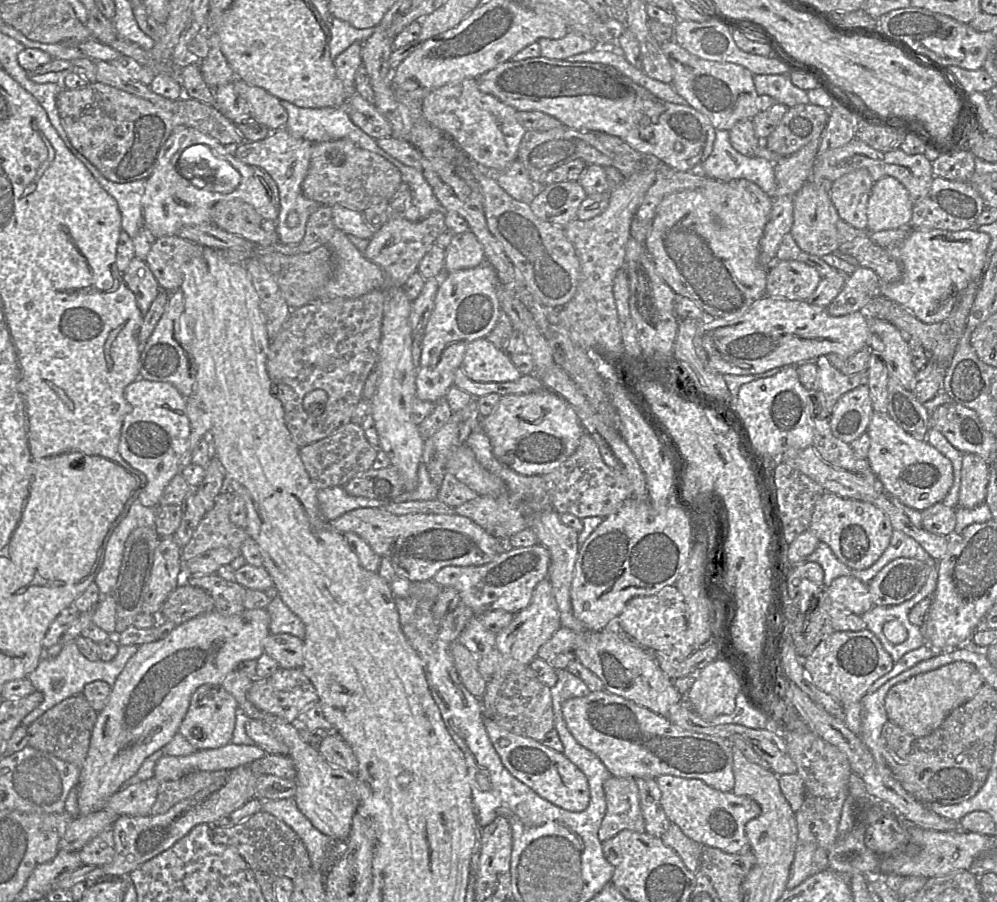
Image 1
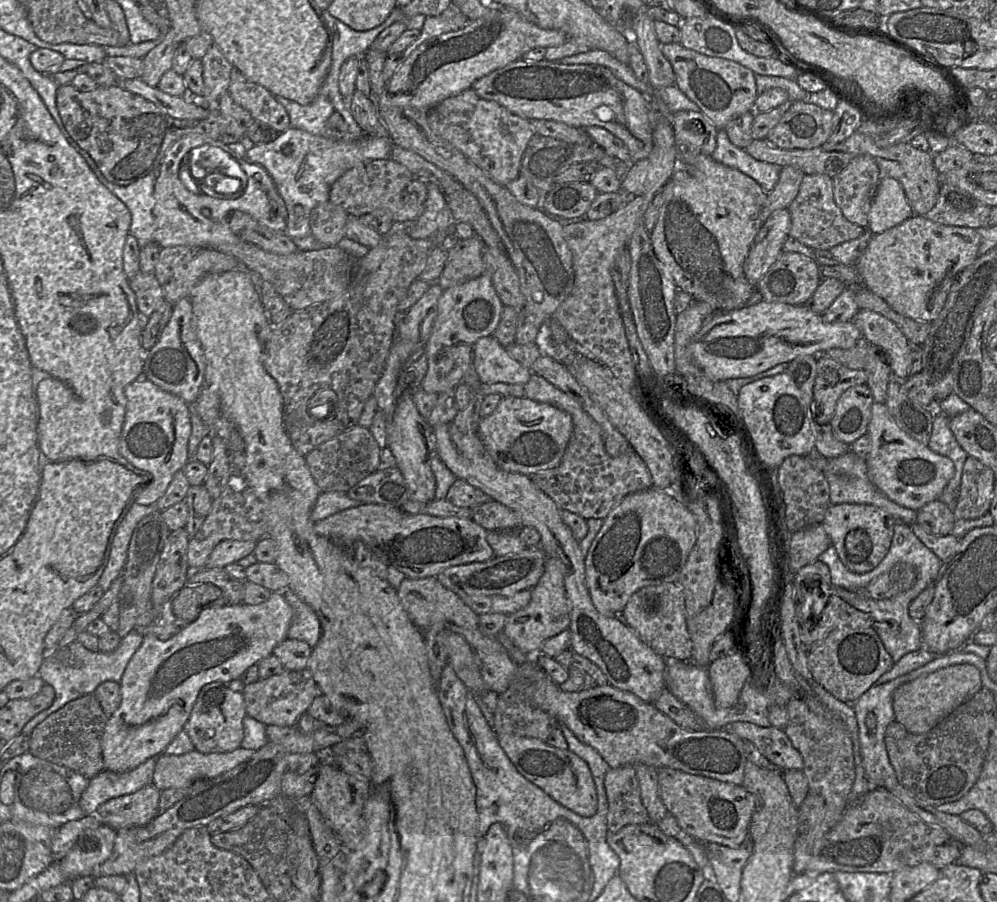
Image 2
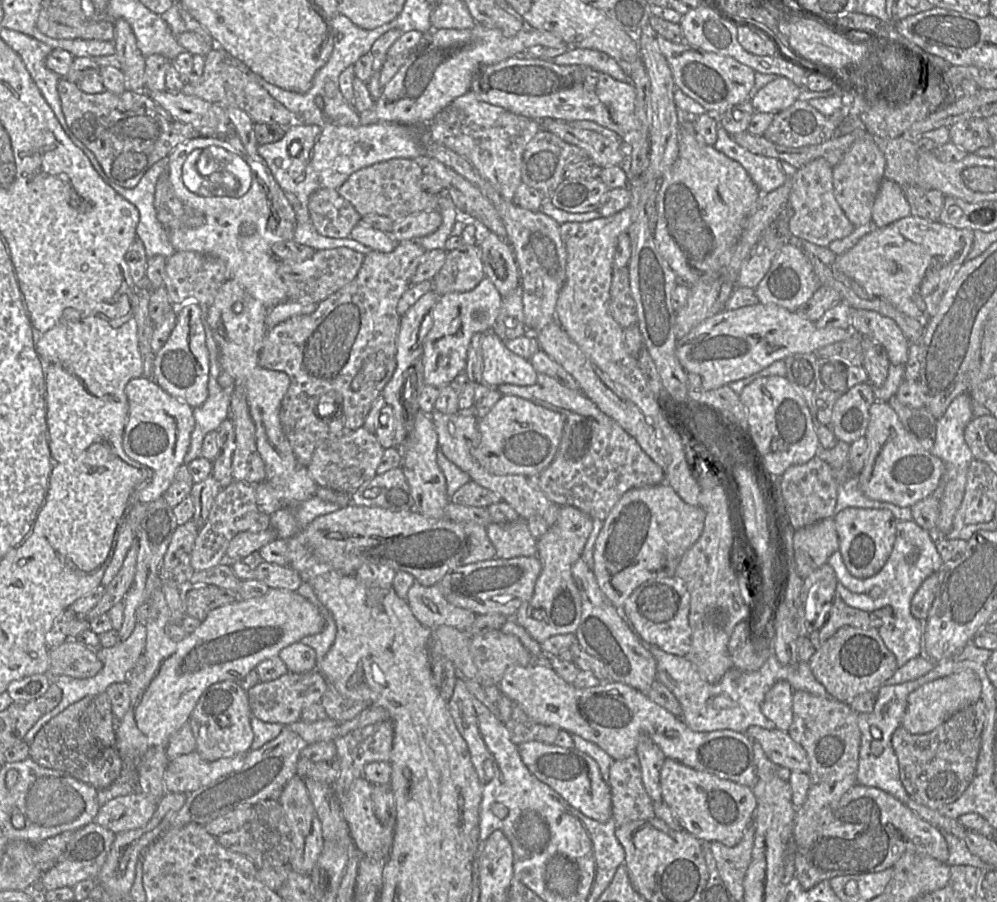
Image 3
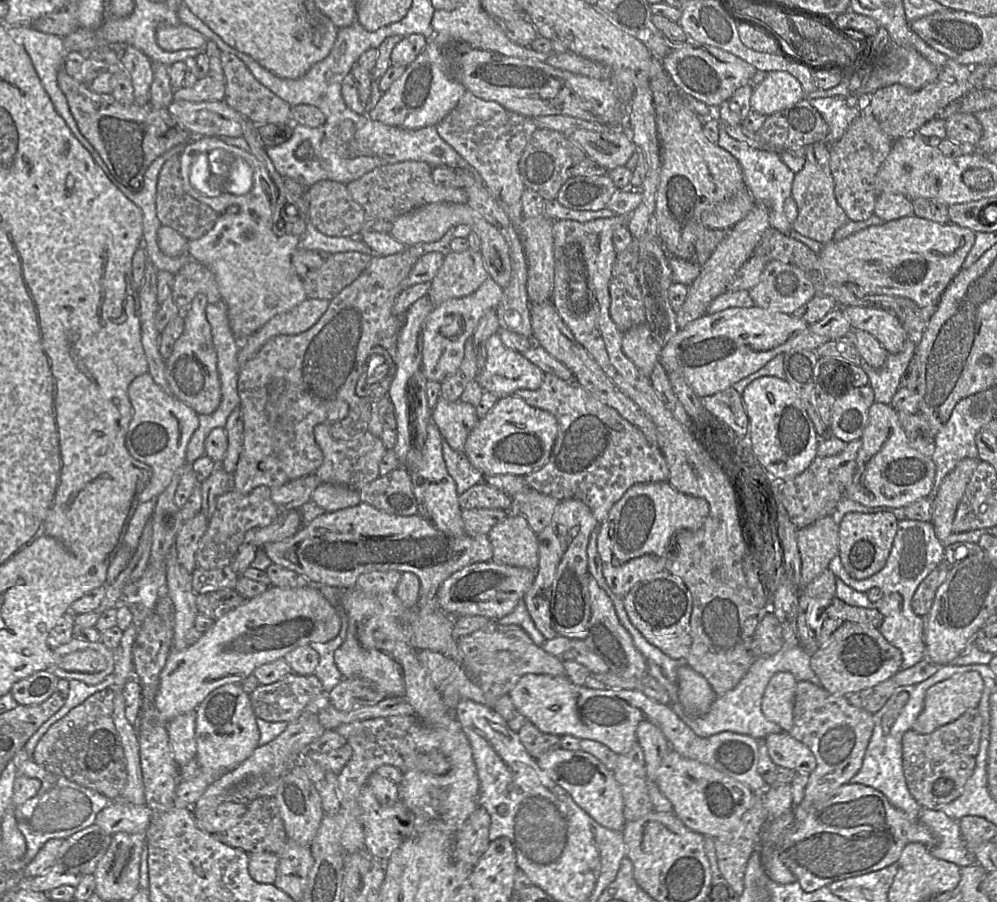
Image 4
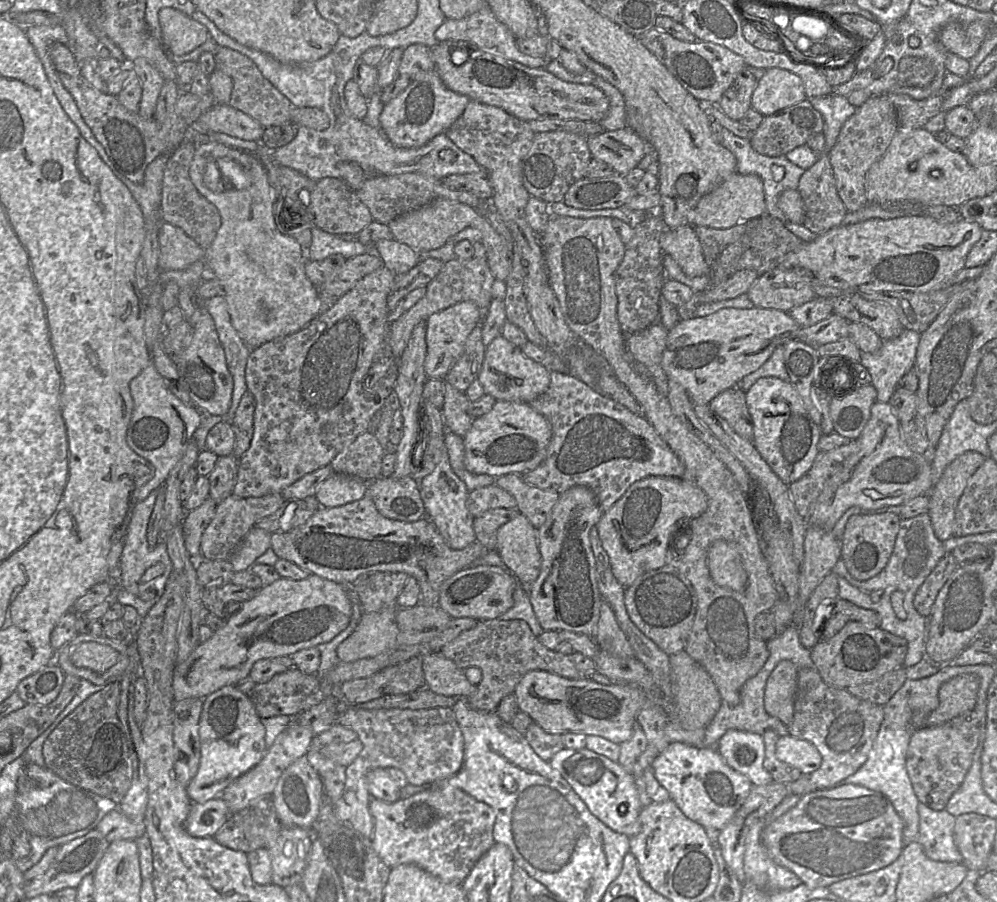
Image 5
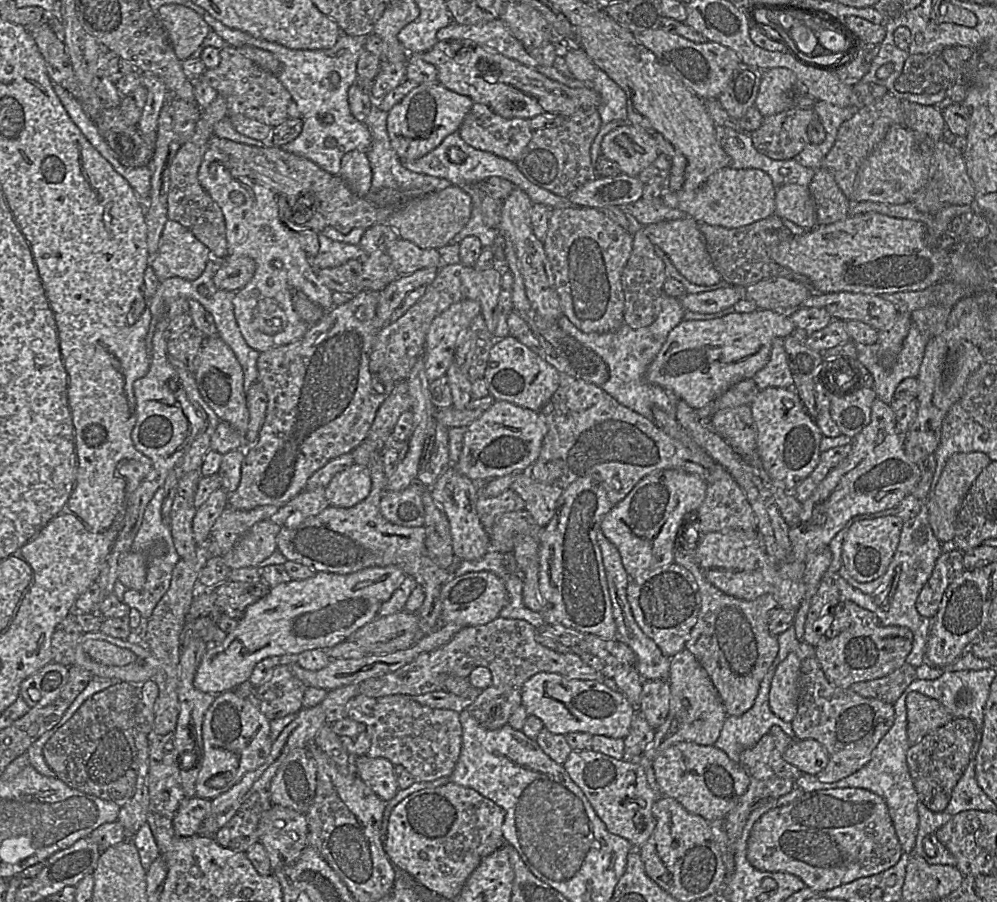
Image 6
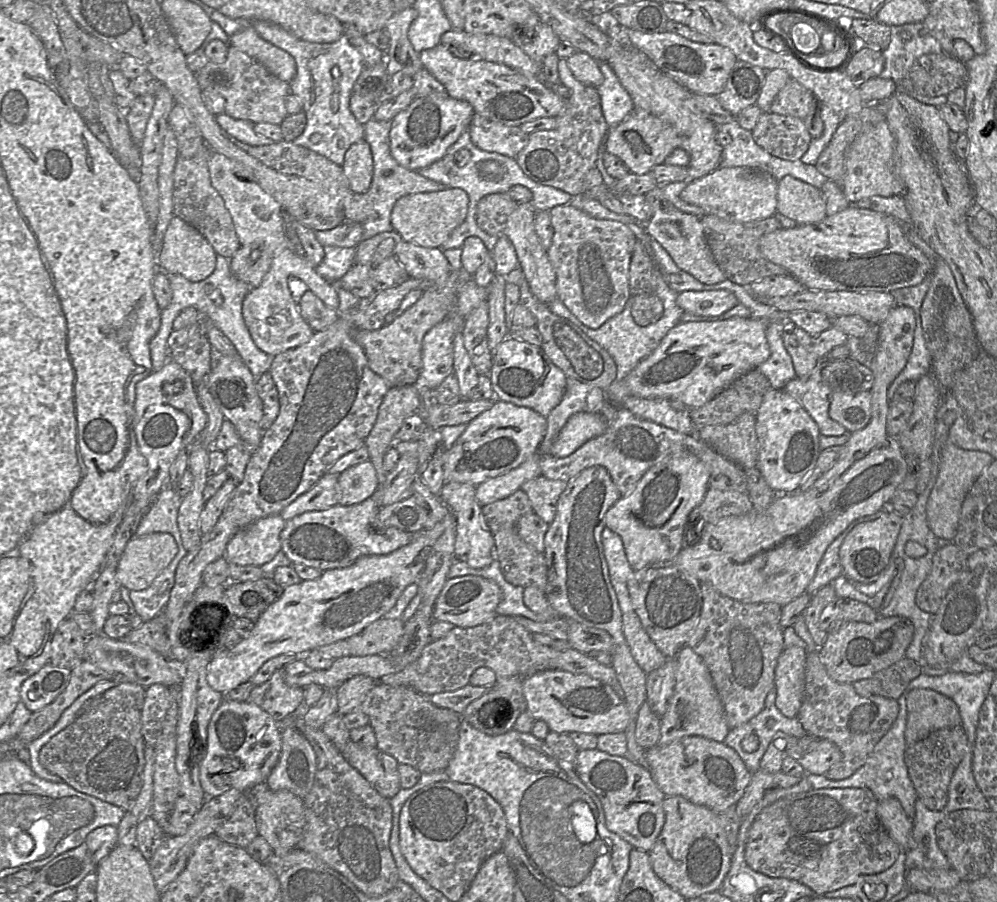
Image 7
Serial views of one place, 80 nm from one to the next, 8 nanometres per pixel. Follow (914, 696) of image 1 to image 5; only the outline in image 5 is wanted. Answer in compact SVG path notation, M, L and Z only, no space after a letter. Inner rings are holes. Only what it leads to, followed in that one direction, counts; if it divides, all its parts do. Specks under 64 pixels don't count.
M961 674L943 683L938 691L938 706L927 718L926 727L950 721L974 709L979 679L974 674Z

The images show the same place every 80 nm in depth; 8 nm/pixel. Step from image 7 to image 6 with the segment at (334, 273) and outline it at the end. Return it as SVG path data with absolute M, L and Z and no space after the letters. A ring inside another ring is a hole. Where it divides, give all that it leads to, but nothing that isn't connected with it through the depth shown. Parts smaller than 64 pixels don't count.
M321 232L318 233L319 251L310 257L311 264L316 269L333 268L345 264L347 261L362 258L363 250L359 245L334 241Z

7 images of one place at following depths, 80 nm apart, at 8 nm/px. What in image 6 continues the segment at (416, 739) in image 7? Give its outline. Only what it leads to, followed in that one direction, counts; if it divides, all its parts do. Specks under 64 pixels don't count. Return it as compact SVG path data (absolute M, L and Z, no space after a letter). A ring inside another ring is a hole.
M359 693L349 702L346 717L365 724L365 731L371 739L367 756L386 758L394 766L403 766L416 781L450 777L462 748L459 713L421 705L412 697L415 696L370 698Z

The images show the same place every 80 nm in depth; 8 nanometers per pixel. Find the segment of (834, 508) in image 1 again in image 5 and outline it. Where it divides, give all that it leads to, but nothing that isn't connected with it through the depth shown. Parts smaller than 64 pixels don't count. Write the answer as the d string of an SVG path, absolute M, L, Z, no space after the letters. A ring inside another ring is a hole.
M895 513L858 514L848 519L841 539L841 560L853 578L865 581L883 570L893 551L900 520Z

